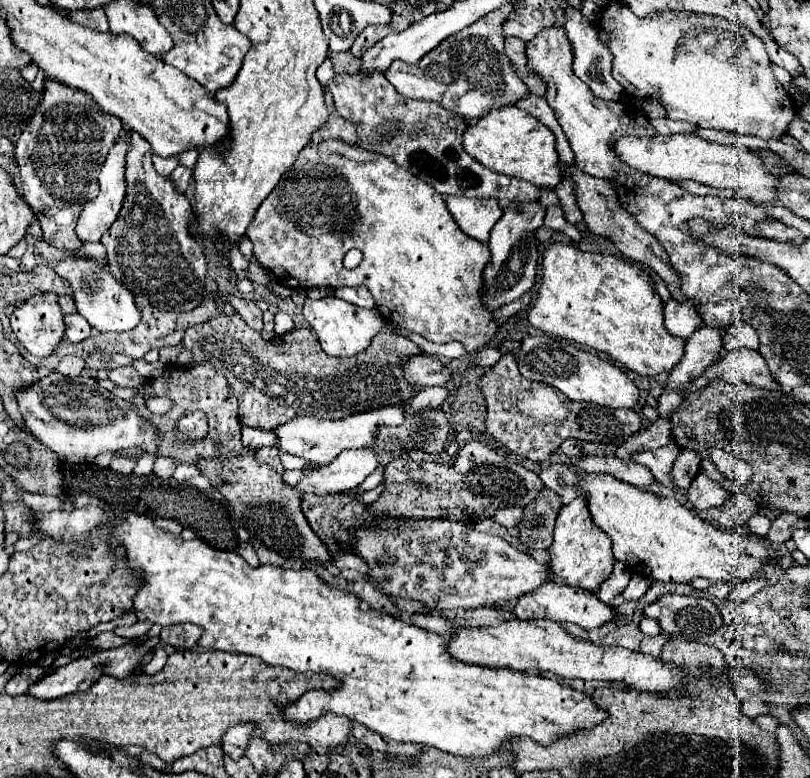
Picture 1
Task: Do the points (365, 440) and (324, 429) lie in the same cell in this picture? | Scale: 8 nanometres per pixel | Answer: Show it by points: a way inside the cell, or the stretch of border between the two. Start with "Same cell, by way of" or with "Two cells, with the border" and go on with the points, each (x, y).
Same cell, by way of (347, 430)

